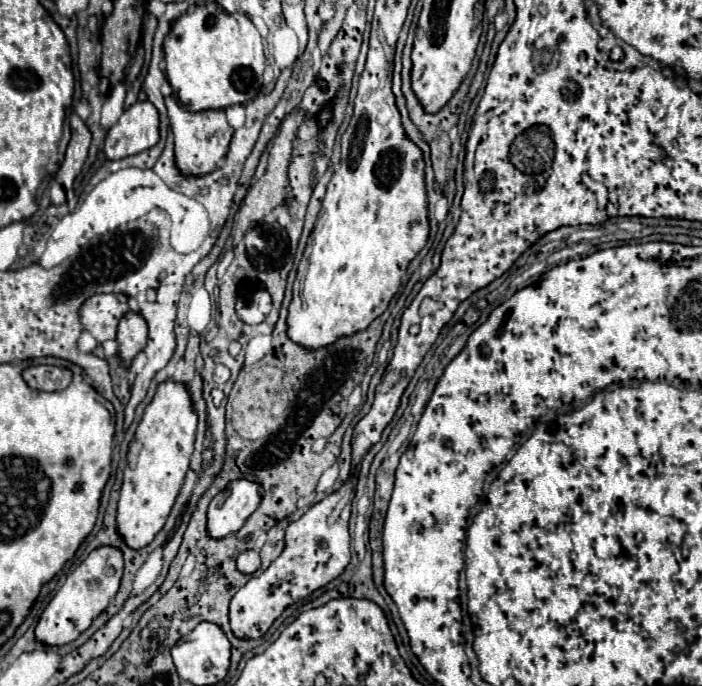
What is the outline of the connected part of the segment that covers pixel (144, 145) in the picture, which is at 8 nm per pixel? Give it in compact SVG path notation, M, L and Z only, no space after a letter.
M136 101L124 109L116 125L106 133L106 159L124 159L142 153L158 143L158 111L148 101Z

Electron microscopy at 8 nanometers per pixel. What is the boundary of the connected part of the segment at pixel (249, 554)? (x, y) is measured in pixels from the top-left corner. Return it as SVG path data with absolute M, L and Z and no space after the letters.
M248 549L248 551L244 551L244 553L238 555L236 565L238 565L238 569L240 569L242 573L254 573L254 571L260 567L260 555L258 555L256 551Z

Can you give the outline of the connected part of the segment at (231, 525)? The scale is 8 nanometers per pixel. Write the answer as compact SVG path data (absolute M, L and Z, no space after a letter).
M246 479L232 481L220 491L208 507L208 535L212 539L224 539L244 525L244 521L256 511L260 503L258 485Z

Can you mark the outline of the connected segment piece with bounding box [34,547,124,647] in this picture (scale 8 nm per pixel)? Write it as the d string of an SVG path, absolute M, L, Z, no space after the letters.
M98 547L94 549L78 567L74 573L68 575L64 585L58 589L54 599L48 603L44 613L40 615L34 635L36 641L52 647L68 645L76 641L90 625L92 621L108 607L110 599L116 595L120 577L122 577L122 553L114 547Z

